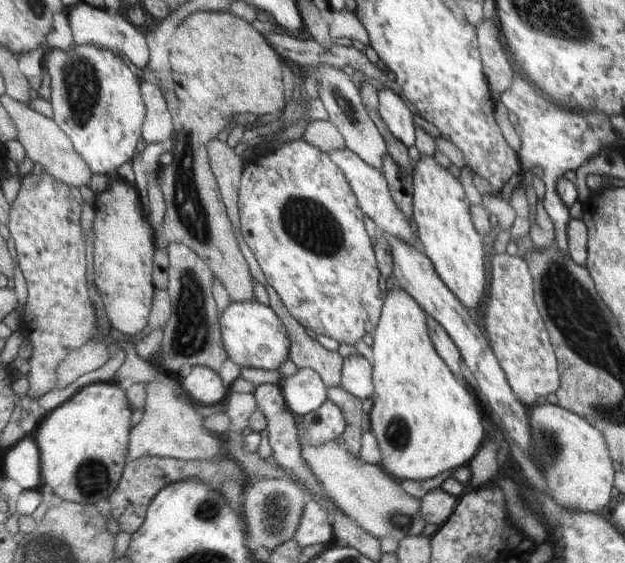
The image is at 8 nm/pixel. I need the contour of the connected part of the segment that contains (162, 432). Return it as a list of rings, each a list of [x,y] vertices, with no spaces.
[[[156,365],[156,375],[152,381],[144,384],[146,405],[142,419],[131,429],[131,437],[127,441],[127,459],[132,461],[142,456],[160,456],[181,460],[198,460],[199,462],[213,462],[220,456],[220,443],[214,437],[214,432],[202,427],[204,415],[190,409],[182,403],[176,395],[178,383],[170,379],[164,370]]]

